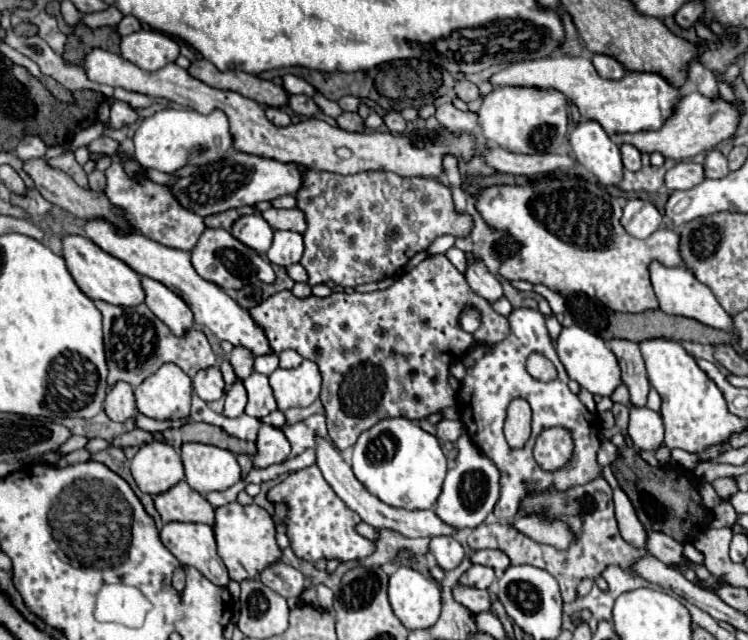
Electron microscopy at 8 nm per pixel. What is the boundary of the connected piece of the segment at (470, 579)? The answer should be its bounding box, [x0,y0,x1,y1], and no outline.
[459,565,495,589]

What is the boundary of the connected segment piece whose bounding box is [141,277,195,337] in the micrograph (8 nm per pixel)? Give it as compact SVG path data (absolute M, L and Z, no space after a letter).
M141 277L141 283L145 289L145 305L171 329L173 335L183 337L195 327L193 311L179 295L155 279Z

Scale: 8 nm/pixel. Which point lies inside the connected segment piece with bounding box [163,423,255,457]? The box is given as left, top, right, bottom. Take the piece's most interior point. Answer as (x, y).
(201, 432)

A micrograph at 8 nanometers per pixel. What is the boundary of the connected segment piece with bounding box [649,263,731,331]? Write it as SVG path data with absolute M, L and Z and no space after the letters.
M651 263L651 283L653 283L653 289L657 293L657 299L659 299L659 307L669 313L669 315L681 315L681 317L689 317L689 319L695 319L707 327L713 327L713 329L719 329L719 331L729 331L731 329L731 315L719 305L719 301L715 299L713 291L701 283L691 271L687 269L669 269L669 267L663 267L659 263Z

